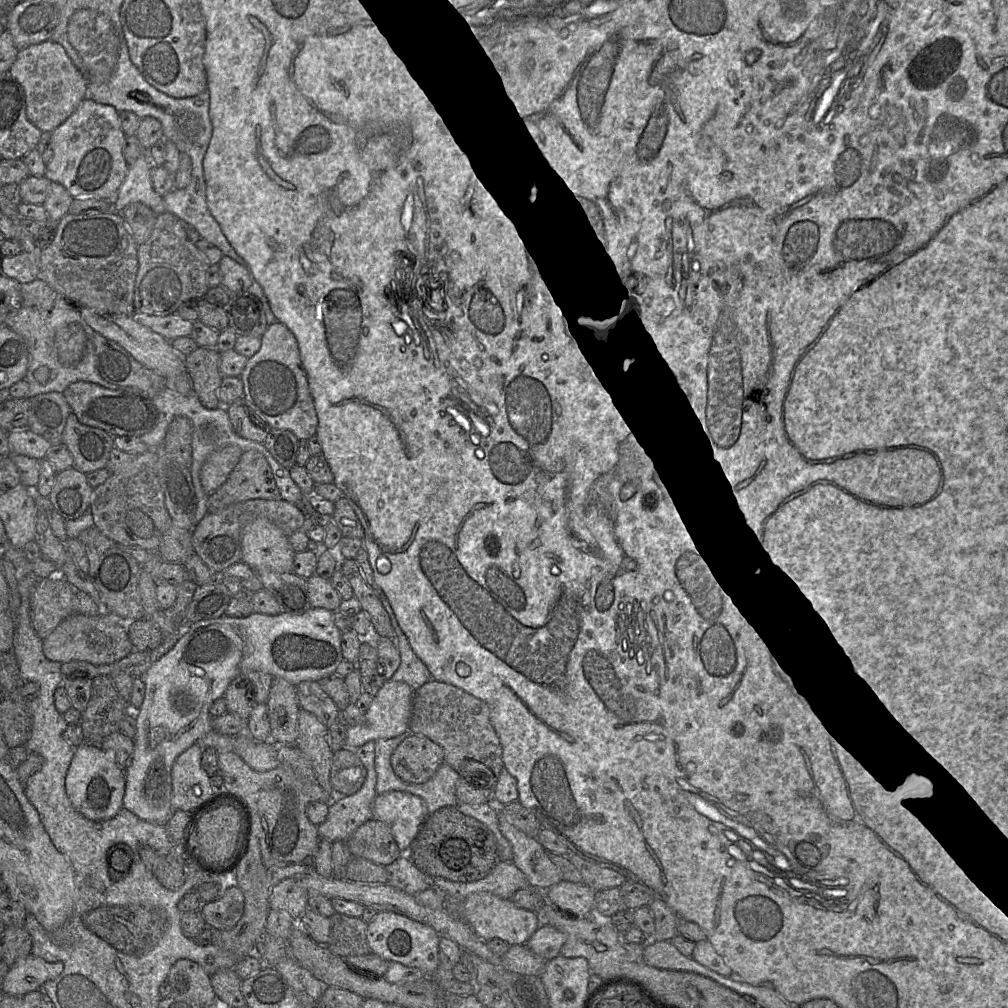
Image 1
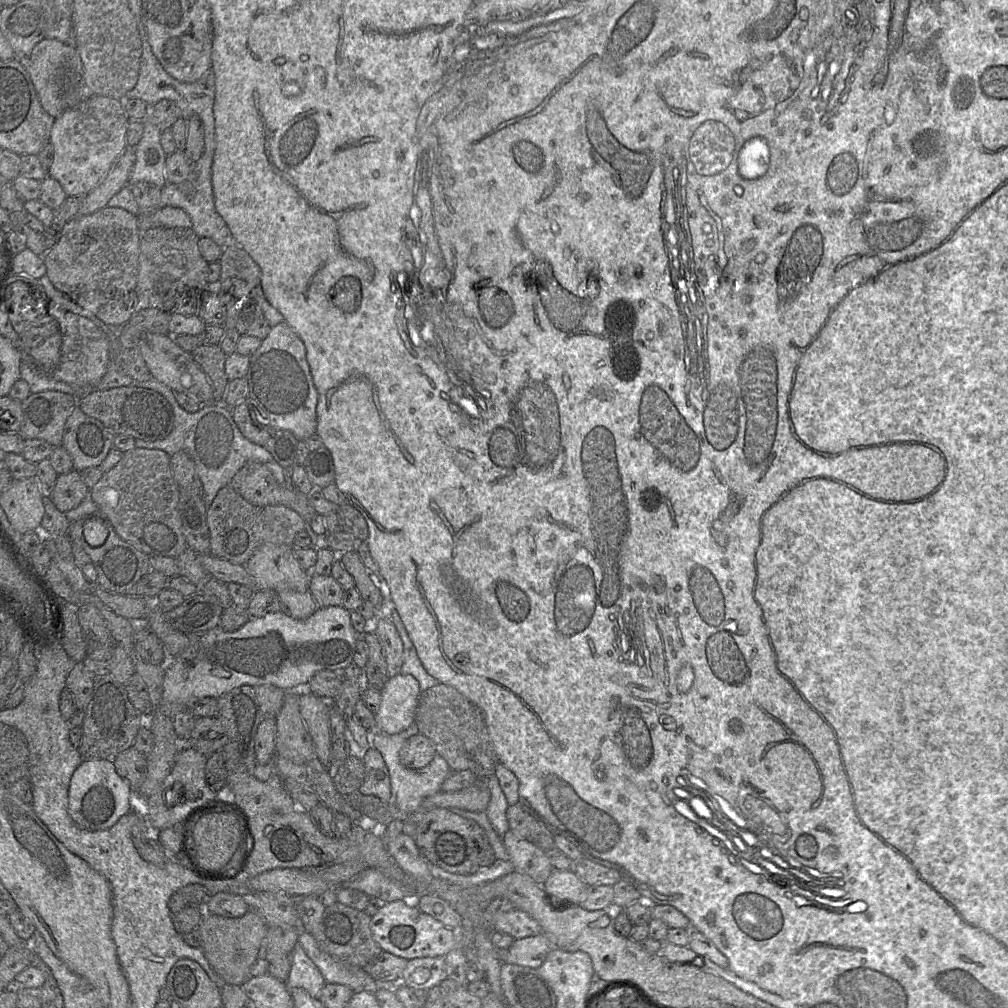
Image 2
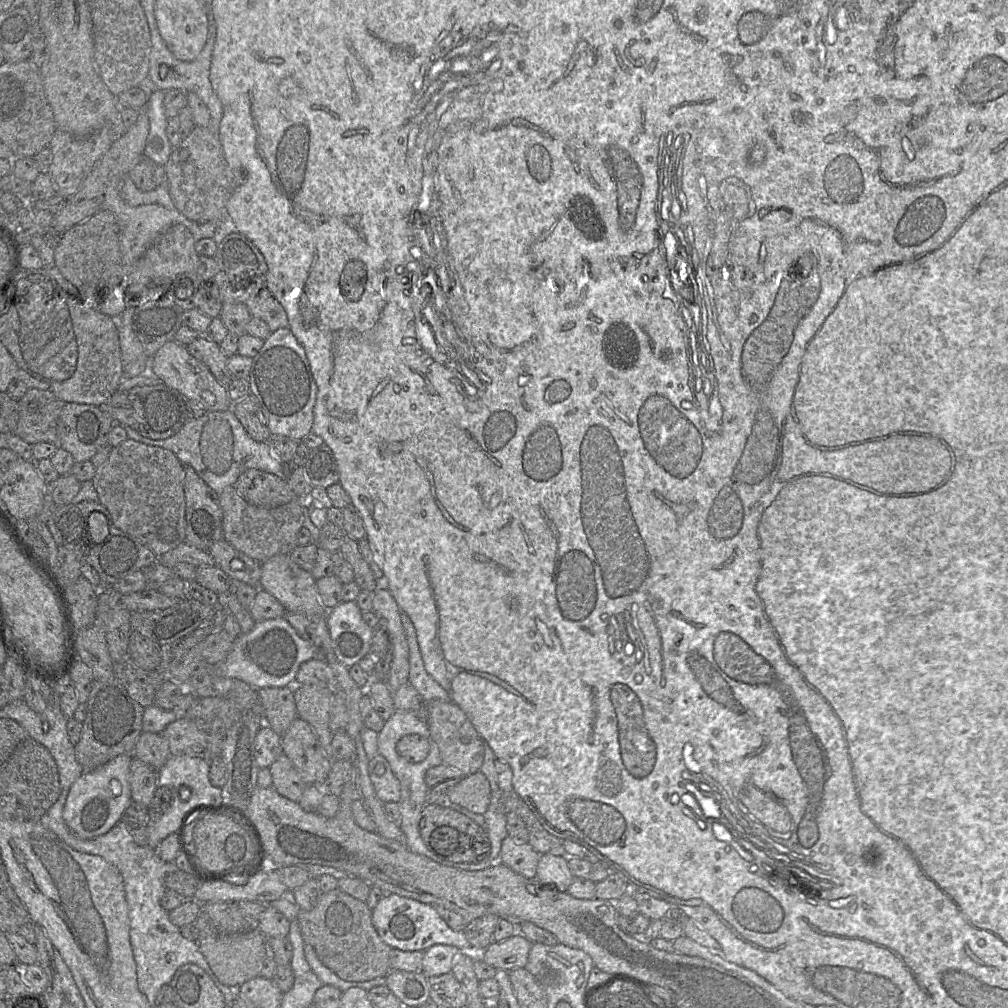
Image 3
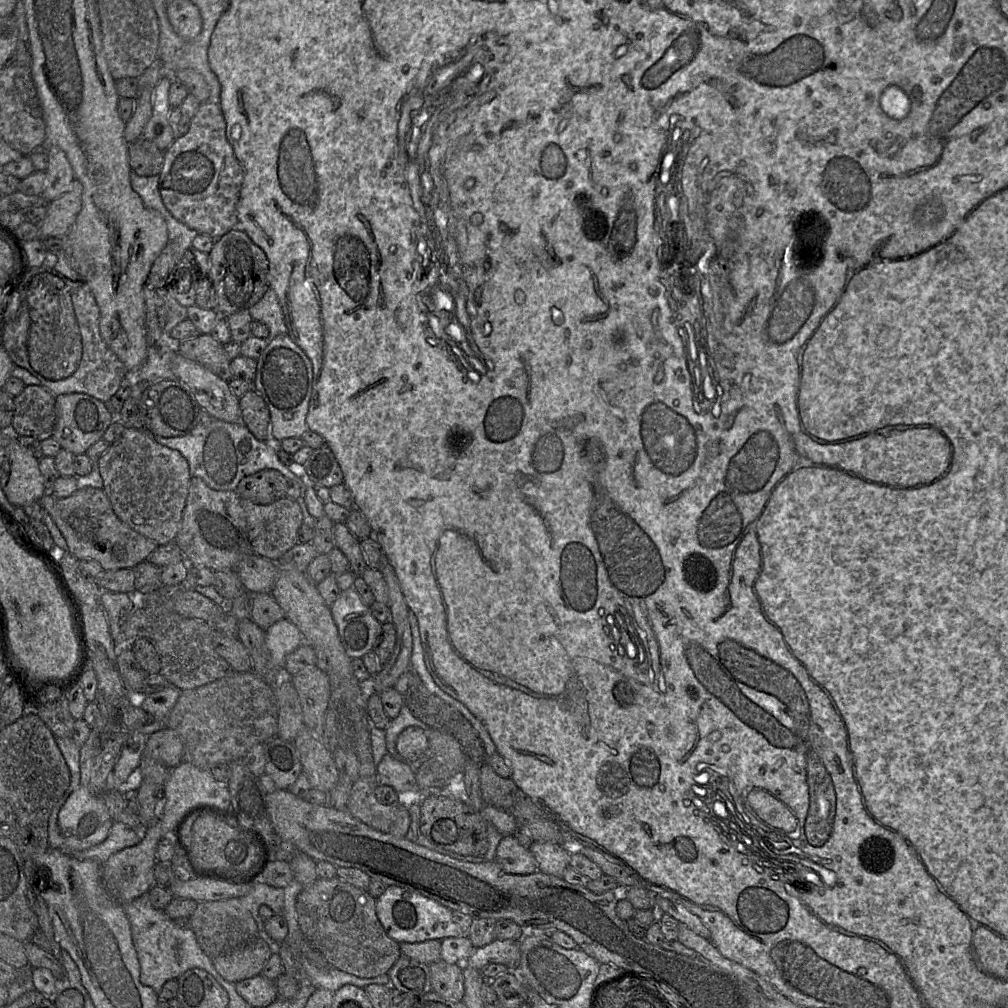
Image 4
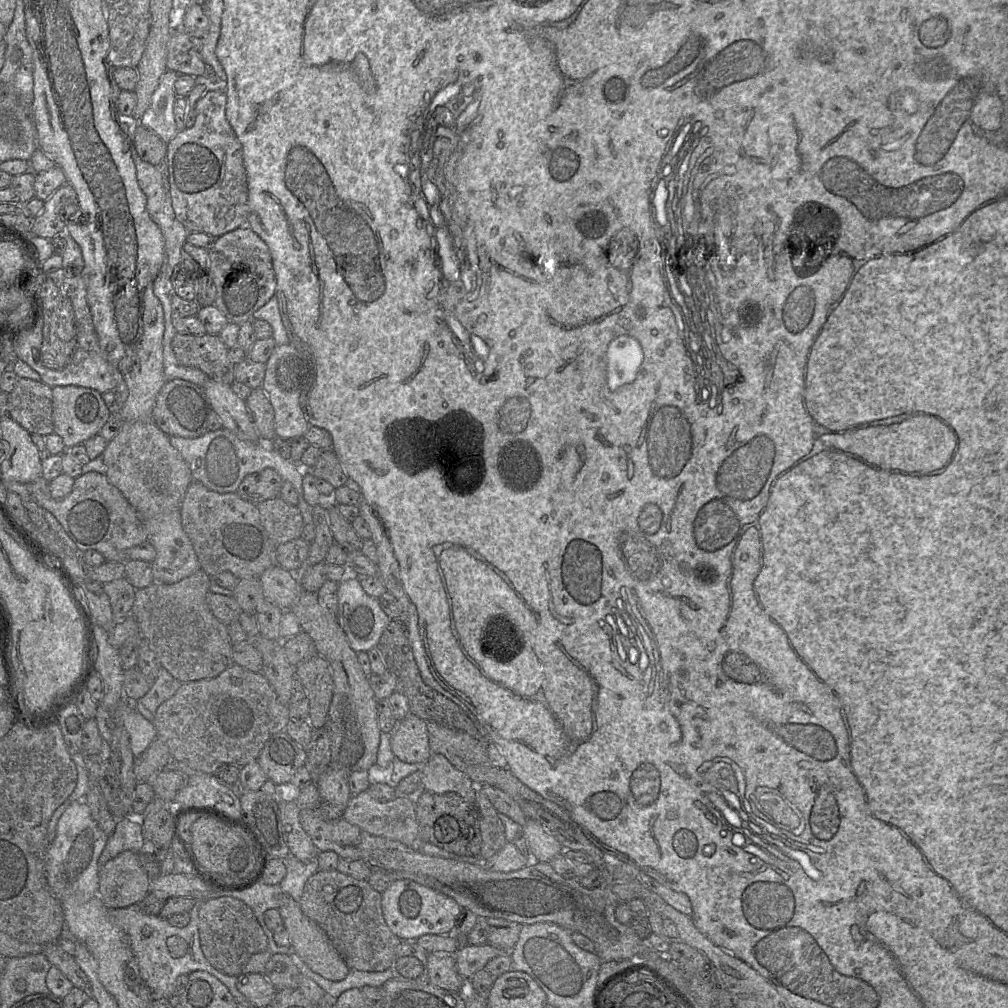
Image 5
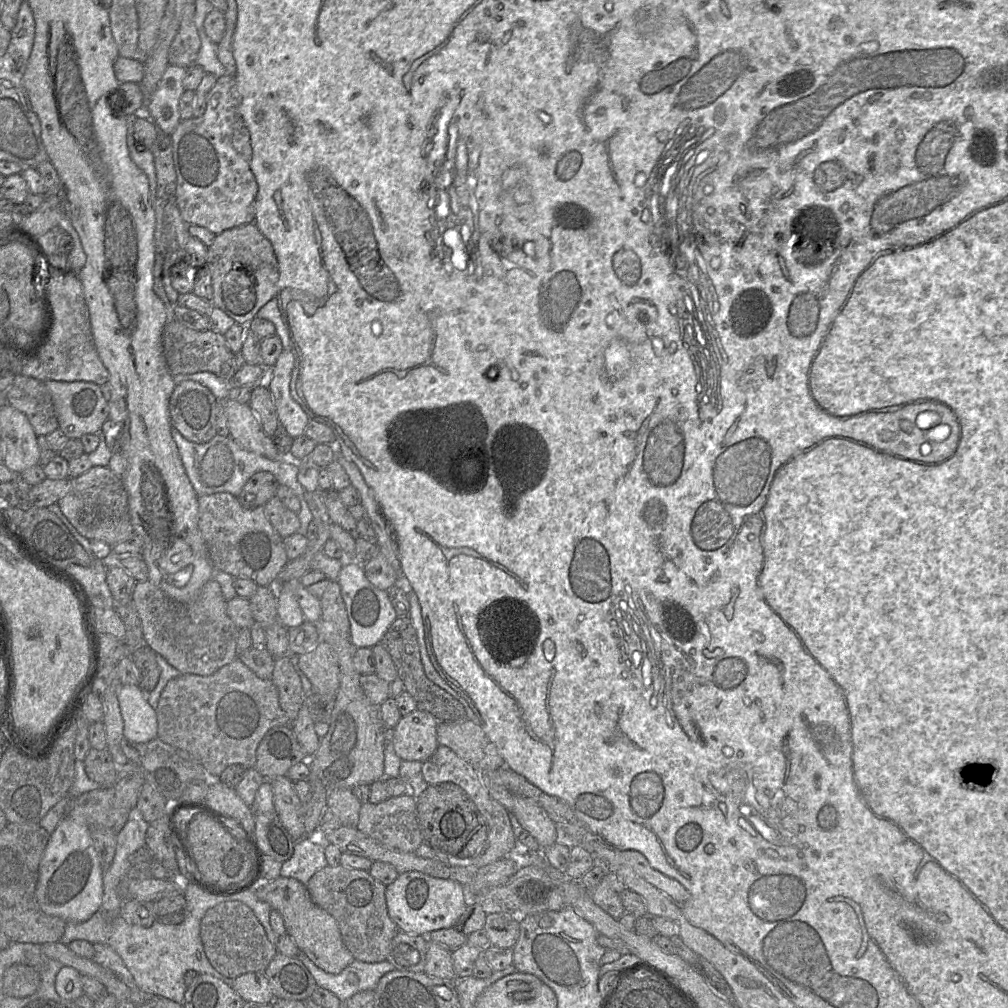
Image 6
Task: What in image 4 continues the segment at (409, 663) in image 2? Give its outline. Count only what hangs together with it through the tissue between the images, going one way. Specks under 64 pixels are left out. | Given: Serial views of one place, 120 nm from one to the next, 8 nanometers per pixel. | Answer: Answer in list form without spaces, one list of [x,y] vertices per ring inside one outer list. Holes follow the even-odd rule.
[[[409,609],[408,619],[410,622],[410,629],[412,633],[412,652],[411,652],[411,668],[415,670],[426,688],[434,695],[441,698],[443,701],[454,707],[460,713],[466,706],[452,696],[442,691],[433,681],[429,672],[426,669],[423,652],[420,644],[420,633],[418,628],[418,620],[412,610]]]

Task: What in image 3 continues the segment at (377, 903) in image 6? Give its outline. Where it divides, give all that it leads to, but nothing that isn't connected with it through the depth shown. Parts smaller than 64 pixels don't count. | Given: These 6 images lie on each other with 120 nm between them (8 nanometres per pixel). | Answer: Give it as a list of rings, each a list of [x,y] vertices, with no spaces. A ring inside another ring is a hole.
[[[336,888],[327,893],[322,893],[313,909],[309,911],[300,909],[297,920],[303,940],[314,948],[320,961],[340,978],[351,982],[363,982],[377,977],[386,977],[389,973],[389,954],[393,948],[383,942],[378,935],[372,923],[372,910],[366,902]]]

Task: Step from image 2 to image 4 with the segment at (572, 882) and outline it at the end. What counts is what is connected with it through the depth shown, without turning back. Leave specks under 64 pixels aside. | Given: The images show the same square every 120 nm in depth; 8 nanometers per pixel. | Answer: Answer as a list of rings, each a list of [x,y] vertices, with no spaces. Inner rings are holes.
[[[532,842],[529,850],[537,862],[539,871],[562,878],[569,864],[570,853],[561,845],[551,842]]]

